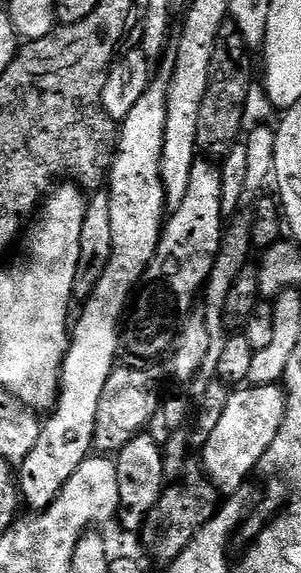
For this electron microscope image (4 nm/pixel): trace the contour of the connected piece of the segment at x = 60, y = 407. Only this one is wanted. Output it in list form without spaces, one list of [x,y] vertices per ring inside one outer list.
[[[165,60],[160,62],[164,77],[154,76],[150,80],[139,103],[131,107],[131,115],[127,115],[119,125],[117,156],[113,158],[113,168],[107,178],[111,207],[111,259],[99,283],[88,294],[85,310],[78,315],[77,322],[76,317],[72,322],[69,352],[65,354],[65,363],[61,366],[57,404],[44,418],[39,443],[35,443],[31,455],[19,467],[19,493],[24,504],[26,501],[33,511],[47,508],[59,491],[63,491],[67,479],[71,479],[71,475],[75,475],[75,471],[79,471],[81,464],[94,452],[93,436],[95,419],[99,415],[99,399],[103,399],[103,387],[107,387],[107,379],[118,364],[117,349],[119,353],[123,318],[135,290],[150,272],[149,264],[154,264],[161,247],[161,230],[167,217],[161,160],[163,135],[167,127],[169,80],[173,76],[173,62]]]

